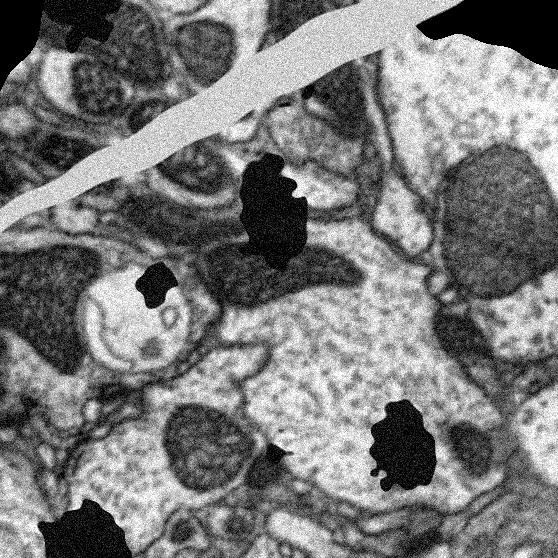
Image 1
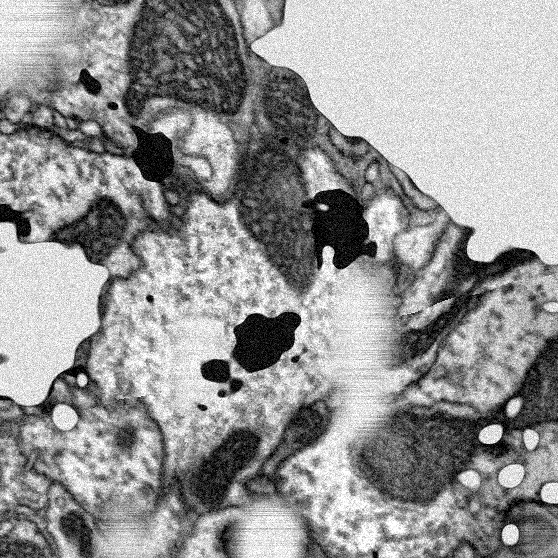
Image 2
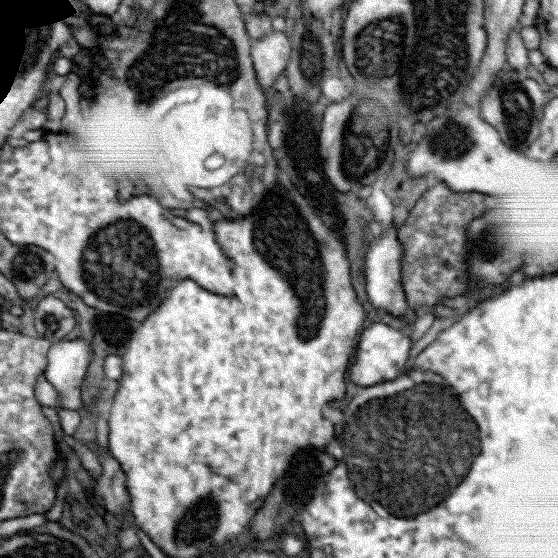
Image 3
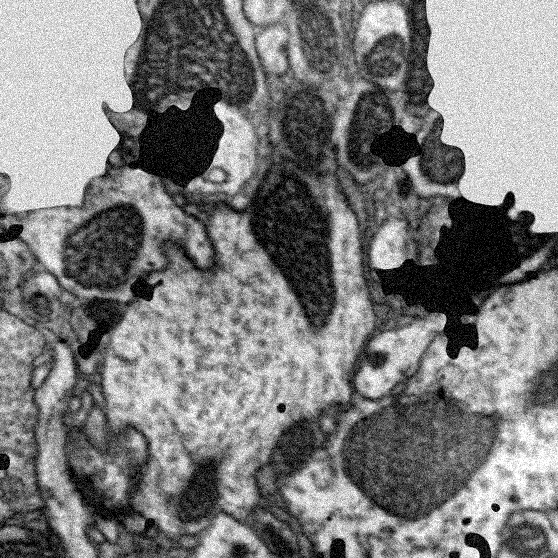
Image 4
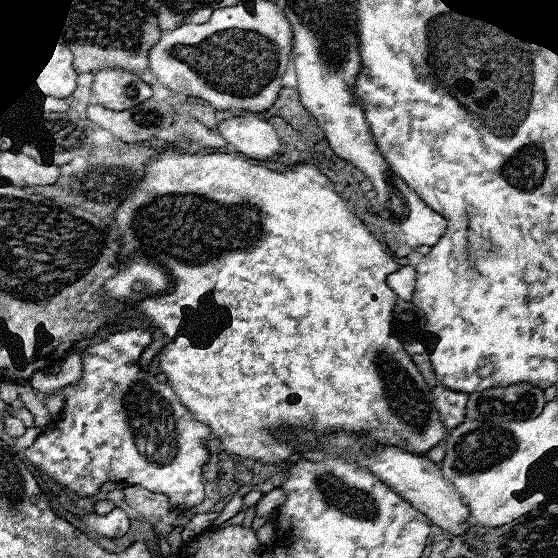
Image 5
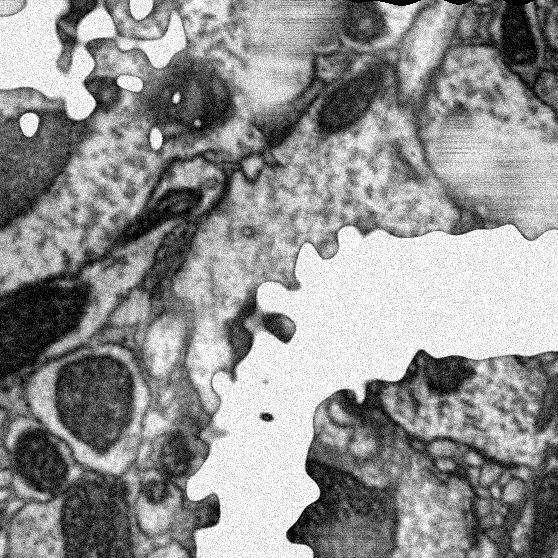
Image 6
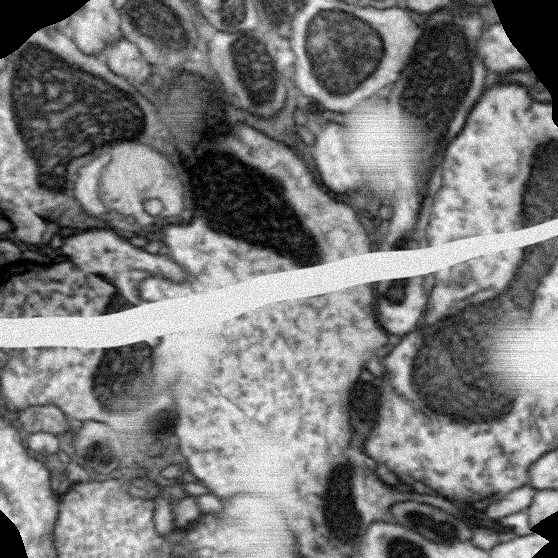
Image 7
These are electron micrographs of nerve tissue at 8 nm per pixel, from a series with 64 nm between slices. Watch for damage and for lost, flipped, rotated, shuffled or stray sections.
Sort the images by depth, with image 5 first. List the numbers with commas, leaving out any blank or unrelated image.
5, 6, 2, 7, 4, 1, 3

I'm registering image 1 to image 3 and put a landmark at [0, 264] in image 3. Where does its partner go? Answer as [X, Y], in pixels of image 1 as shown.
[170, 556]

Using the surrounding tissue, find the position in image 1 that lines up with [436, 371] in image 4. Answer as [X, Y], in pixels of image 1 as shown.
[426, 176]

